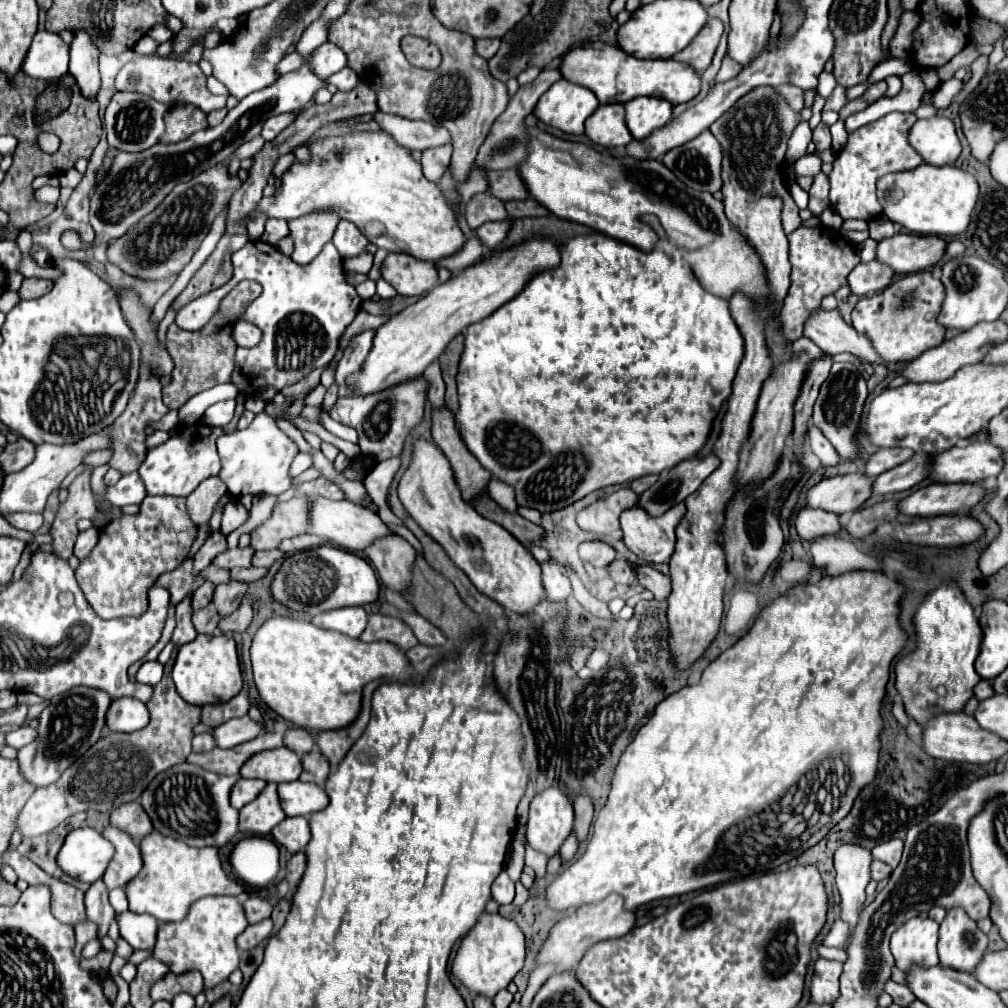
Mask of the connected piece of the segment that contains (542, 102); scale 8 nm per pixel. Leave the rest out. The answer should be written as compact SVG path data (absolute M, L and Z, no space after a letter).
M559 79L535 105L535 117L569 135L581 135L585 119L599 107L593 91Z

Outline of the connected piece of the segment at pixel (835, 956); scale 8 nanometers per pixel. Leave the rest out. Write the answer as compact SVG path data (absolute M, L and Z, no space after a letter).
M819 944L817 946L817 951L820 957L829 959L829 960L838 960L844 963L848 956L846 952L844 952L842 949L837 948L829 948L825 947L823 944Z

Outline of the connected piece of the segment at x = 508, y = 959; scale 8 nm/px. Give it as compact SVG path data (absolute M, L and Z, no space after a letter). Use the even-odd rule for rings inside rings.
M481 913L473 929L463 937L453 959L453 975L473 993L493 997L499 989L507 987L521 971L525 961L525 937L519 925L499 913Z

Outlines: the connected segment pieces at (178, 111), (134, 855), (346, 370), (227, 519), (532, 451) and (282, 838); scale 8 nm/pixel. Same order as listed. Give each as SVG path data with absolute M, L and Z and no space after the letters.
M175 107L165 115L165 135L161 141L173 143L173 141L181 141L187 139L189 135L193 135L199 129L207 127L207 115L203 111L197 111L197 107Z
M107 825L103 829L103 835L115 847L115 855L109 861L109 867L103 875L103 881L109 889L125 887L141 871L139 845L133 839L129 839L129 835L125 831L119 831L117 827L111 827L111 825Z
M365 331L365 333L361 333L359 337L355 337L355 339L351 341L351 345L347 347L343 359L339 361L337 371L335 371L335 383L337 383L337 387L339 387L339 397L349 397L349 395L351 395L353 387L347 383L347 377L349 377L351 373L357 373L357 371L363 367L367 355L369 355L369 351L371 351L373 335L375 335L373 331Z
M231 499L231 501L225 505L225 509L223 509L221 529L225 529L227 533L231 533L231 531L235 531L239 525L243 525L243 523L247 521L247 517L249 517L249 511L247 511L241 503L237 503L235 499Z
M595 233L573 237L559 249L561 265L557 269L537 273L515 299L499 307L487 319L469 325L457 373L459 411L455 423L459 425L467 449L485 469L515 489L519 505L533 507L541 513L563 509L607 485L629 483L653 473L659 475L661 471L673 469L677 463L695 457L703 449L723 401L731 395L731 383L743 359L743 337L729 313L729 303L701 289L701 283L681 255L669 257L661 247L643 253L633 245Z
M285 817L285 823L279 823L271 833L273 839L289 853L303 851L311 839L307 817Z

